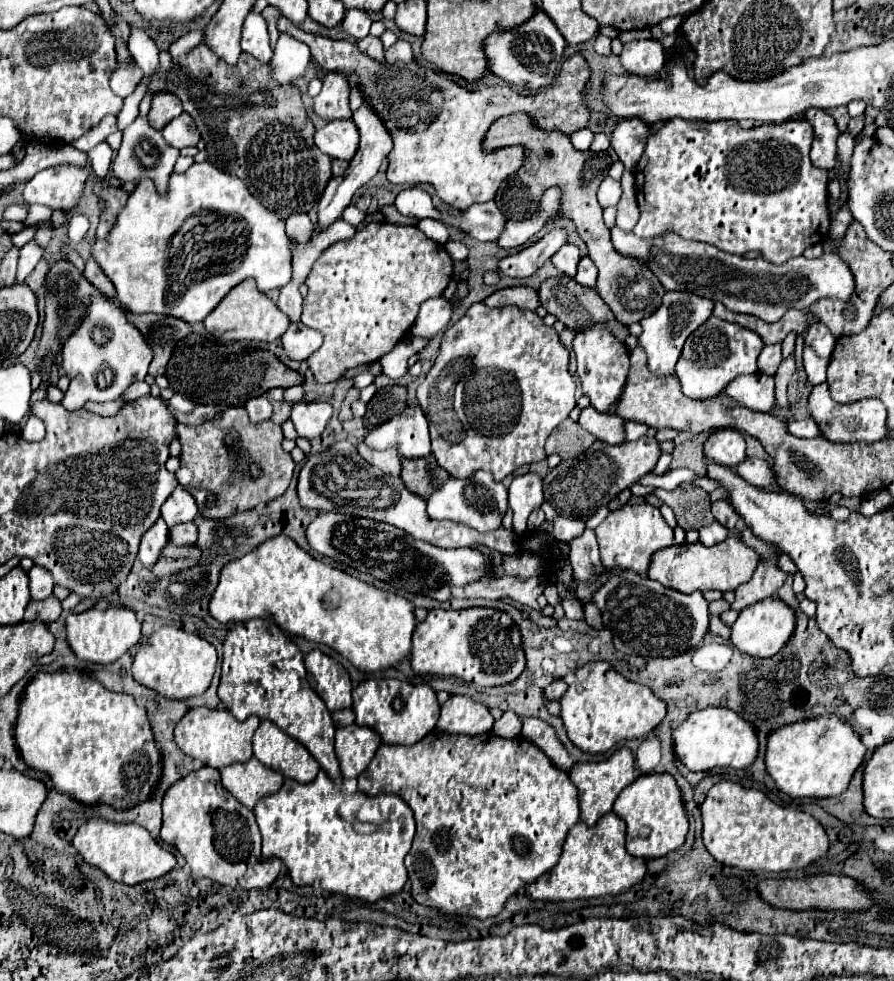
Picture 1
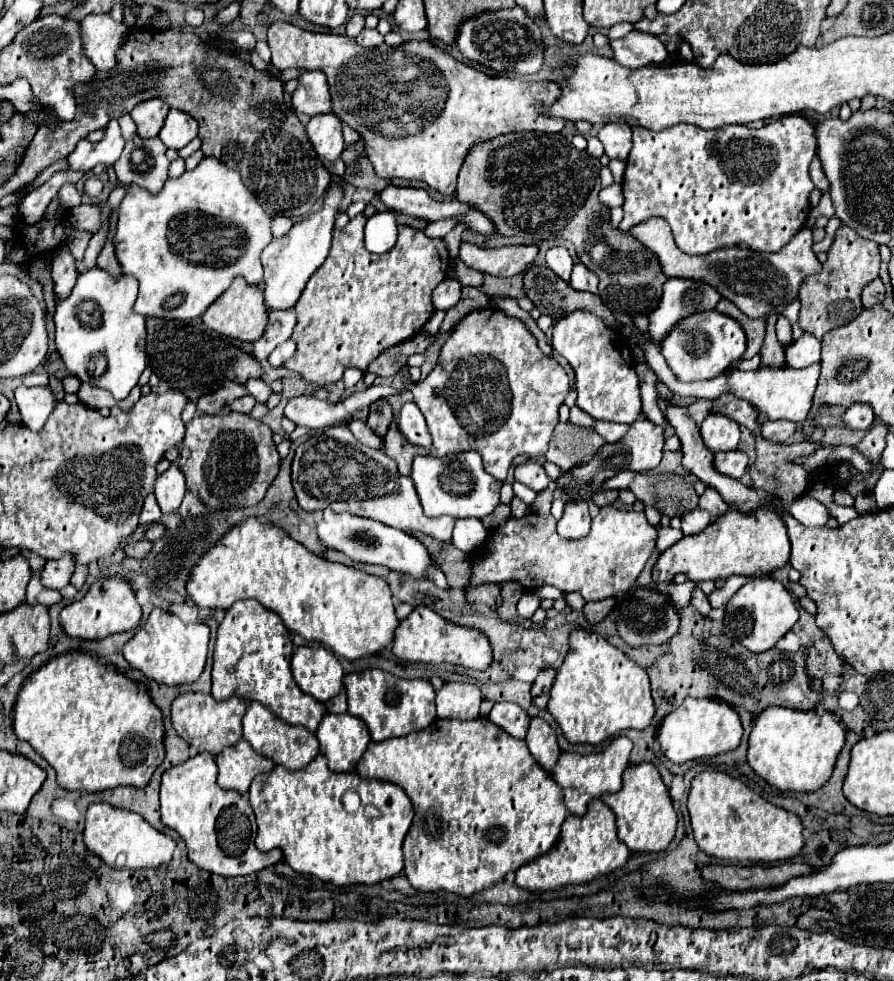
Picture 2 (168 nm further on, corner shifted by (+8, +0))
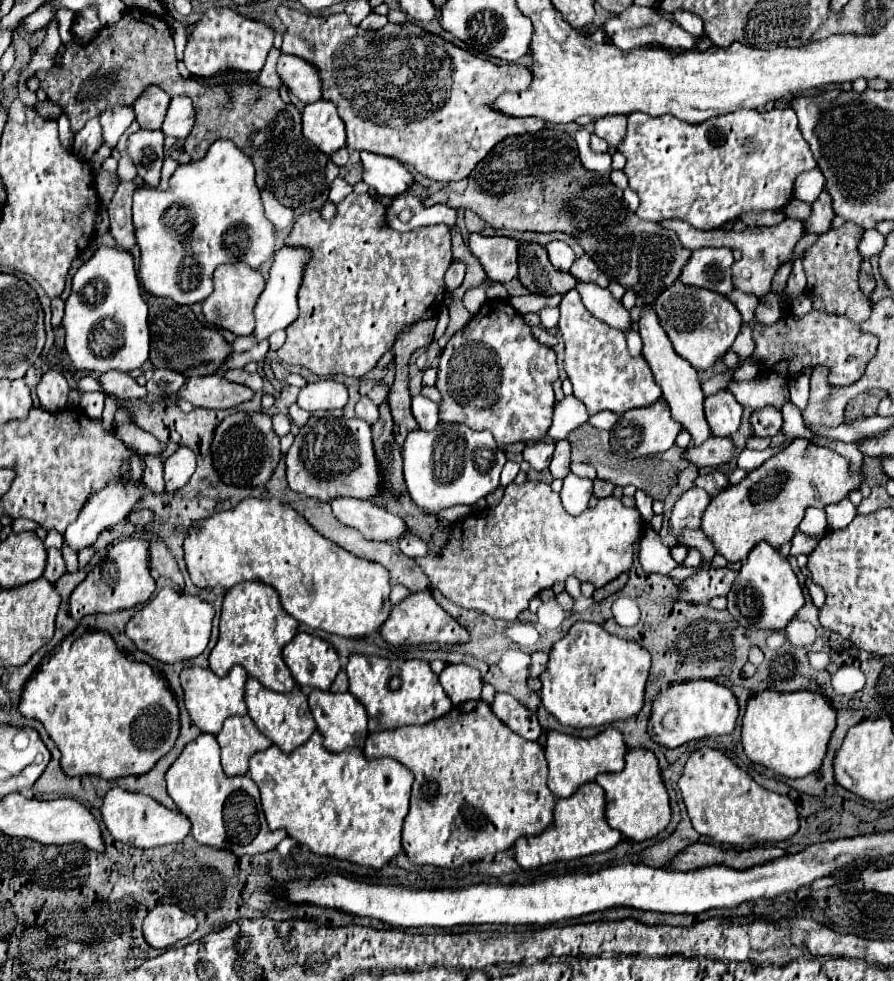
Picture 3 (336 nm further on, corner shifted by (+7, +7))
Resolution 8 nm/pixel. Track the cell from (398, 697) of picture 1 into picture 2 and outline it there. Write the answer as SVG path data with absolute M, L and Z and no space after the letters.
M366 669L346 675L344 687L348 693L348 713L360 717L368 725L374 741L402 737L410 731L426 729L436 719L436 691L428 679L400 679L380 669Z

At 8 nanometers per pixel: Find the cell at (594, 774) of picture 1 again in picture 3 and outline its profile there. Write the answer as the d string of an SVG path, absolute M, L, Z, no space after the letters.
M607 728L595 738L575 738L559 732L547 732L547 746L545 758L549 764L549 780L547 786L557 798L573 796L583 784L593 782L597 774L603 772L621 772L625 766L627 744L623 734L615 728Z

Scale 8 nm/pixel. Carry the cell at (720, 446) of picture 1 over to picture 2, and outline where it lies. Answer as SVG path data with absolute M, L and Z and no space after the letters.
M712 413L702 423L702 439L712 453L734 451L740 441L740 425L722 413Z

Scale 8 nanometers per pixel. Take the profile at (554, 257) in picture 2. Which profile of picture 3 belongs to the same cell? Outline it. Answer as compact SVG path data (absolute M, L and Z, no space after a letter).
M549 242L547 244L547 252L549 252L549 260L557 270L569 270L573 260L575 260L575 252L565 244L565 242Z

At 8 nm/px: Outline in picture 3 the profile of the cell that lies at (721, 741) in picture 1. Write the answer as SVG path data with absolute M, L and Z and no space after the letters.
M715 680L671 684L669 688L663 688L653 702L653 714L649 718L649 736L665 748L677 748L691 740L731 734L735 730L737 716L737 698L729 688L719 686Z

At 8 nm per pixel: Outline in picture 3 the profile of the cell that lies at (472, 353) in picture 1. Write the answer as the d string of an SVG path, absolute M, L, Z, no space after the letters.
M487 300L481 310L469 320L469 324L451 336L439 356L435 384L441 394L439 422L467 424L475 430L487 430L493 434L499 446L509 446L515 442L541 442L547 438L547 428L551 426L551 416L555 408L555 380L559 380L555 350L541 344L533 336L521 314L515 312L515 308L511 308L507 300Z

